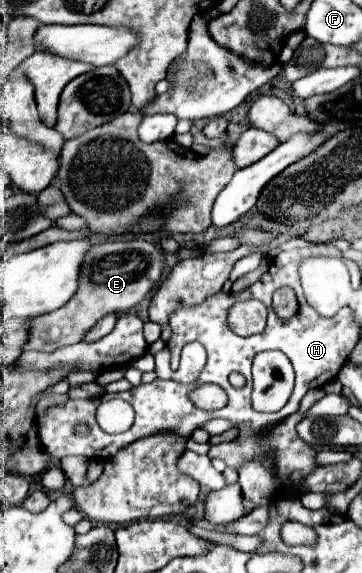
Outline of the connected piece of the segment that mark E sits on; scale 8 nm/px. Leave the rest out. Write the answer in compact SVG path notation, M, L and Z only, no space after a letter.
M106 240L94 244L86 252L86 260L80 268L78 292L62 308L48 312L46 316L32 318L28 322L30 336L22 346L24 350L54 352L62 346L80 342L86 332L108 312L124 314L142 302L142 298L152 290L156 280L160 280L164 270L164 252L156 244L146 240Z

